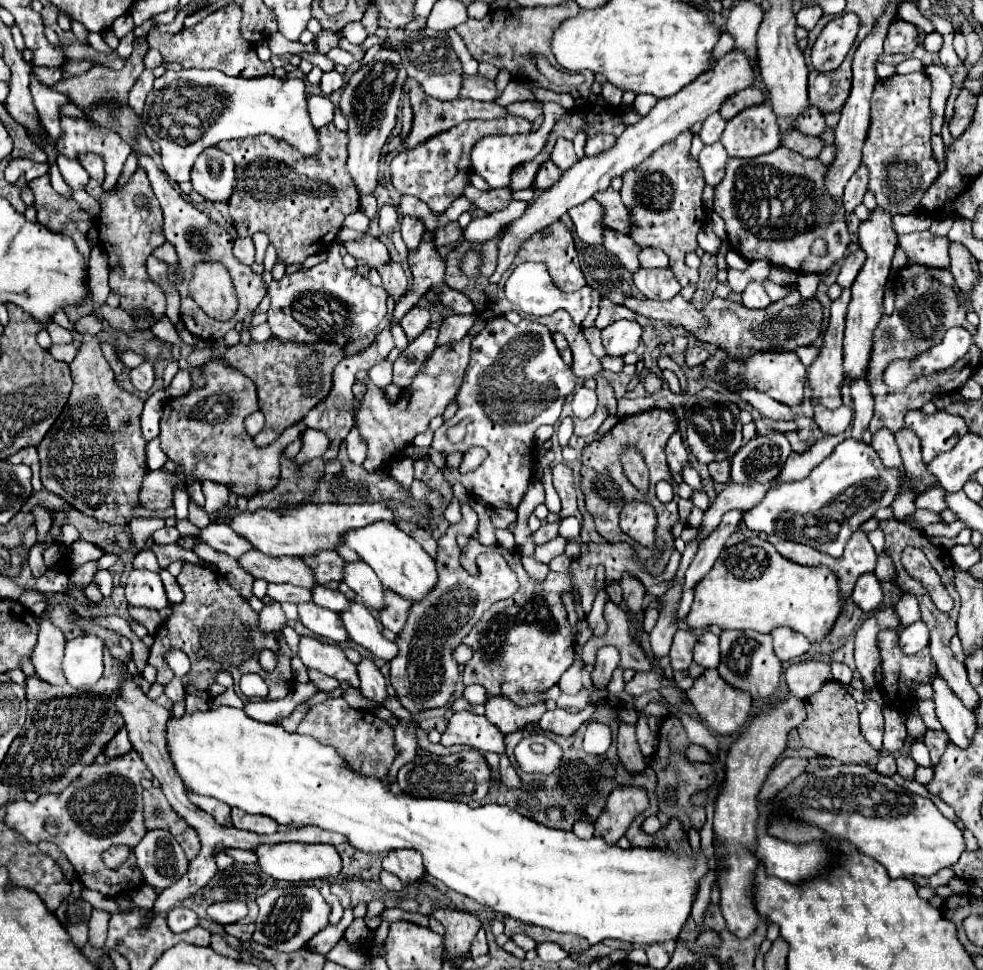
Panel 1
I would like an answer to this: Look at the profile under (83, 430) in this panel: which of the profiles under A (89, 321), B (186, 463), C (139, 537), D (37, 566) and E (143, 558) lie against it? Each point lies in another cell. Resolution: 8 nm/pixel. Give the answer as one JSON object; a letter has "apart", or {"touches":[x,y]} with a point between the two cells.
{"A":{"touches":[87,333]},"B":{"touches":[146,506]},"C":{"touches":[146,518]},"D":"apart","E":"apart"}

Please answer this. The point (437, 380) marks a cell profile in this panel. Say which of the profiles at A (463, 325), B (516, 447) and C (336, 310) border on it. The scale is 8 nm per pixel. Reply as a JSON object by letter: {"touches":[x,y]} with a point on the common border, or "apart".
{"A":{"touches":[460,338]},"B":{"touches":[469,360]},"C":"apart"}

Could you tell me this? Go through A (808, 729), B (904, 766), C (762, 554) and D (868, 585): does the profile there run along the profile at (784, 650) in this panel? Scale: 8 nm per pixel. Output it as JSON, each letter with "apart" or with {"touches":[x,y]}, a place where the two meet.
{"A":"apart","B":"apart","C":{"touches":[793,630]},"D":"apart"}

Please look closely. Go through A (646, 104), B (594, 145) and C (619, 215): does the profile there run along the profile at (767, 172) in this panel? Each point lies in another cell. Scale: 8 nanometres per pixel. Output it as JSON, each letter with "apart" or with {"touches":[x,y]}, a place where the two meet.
{"A":"apart","B":"apart","C":"apart"}

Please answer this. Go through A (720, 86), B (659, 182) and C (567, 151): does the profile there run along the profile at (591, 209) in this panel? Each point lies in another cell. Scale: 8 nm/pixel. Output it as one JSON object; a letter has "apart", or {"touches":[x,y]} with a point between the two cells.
{"A":{"touches":[579,204]},"B":"apart","C":"apart"}

